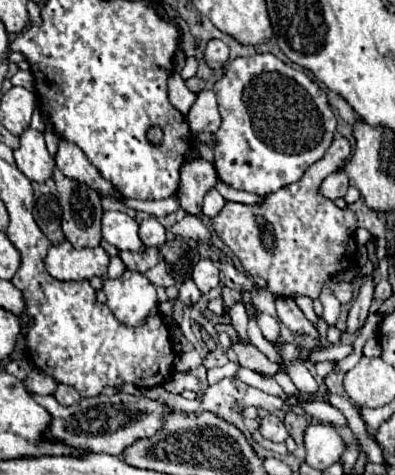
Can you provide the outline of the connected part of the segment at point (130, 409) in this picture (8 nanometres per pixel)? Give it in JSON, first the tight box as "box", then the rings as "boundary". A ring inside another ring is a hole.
{"box":[31,394,172,456],"boundary":[[[130,394],[82,398],[80,402],[68,408],[60,406],[54,396],[31,395],[38,404],[42,404],[52,414],[52,424],[46,432],[48,438],[66,442],[68,446],[86,448],[90,452],[106,452],[114,456],[122,456],[122,452],[136,440],[152,438],[156,432],[160,432],[164,428],[164,418],[172,412],[172,408],[160,400]]]}

